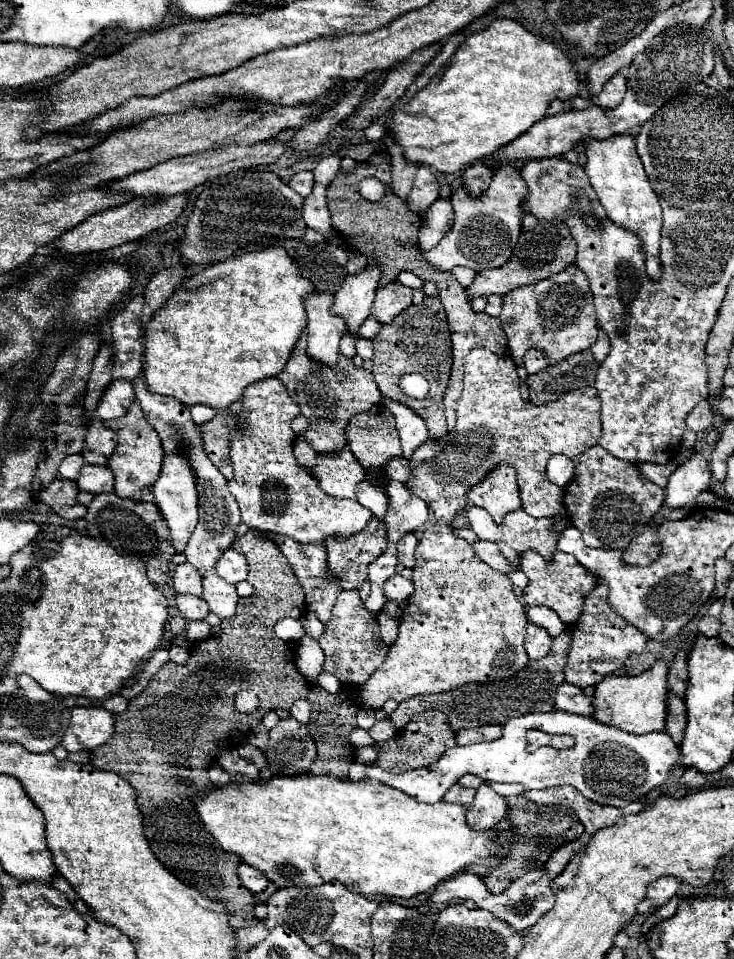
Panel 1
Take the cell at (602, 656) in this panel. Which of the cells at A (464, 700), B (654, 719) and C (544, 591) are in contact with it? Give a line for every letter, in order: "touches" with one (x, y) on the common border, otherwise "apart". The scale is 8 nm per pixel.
A: touches (567, 653)
B: touches (604, 677)
C: touches (583, 603)

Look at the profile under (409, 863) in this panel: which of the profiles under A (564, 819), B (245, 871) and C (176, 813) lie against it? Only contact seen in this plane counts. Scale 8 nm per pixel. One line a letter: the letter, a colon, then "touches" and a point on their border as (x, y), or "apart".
A: touches (496, 857)
B: touches (256, 869)
C: touches (207, 829)

